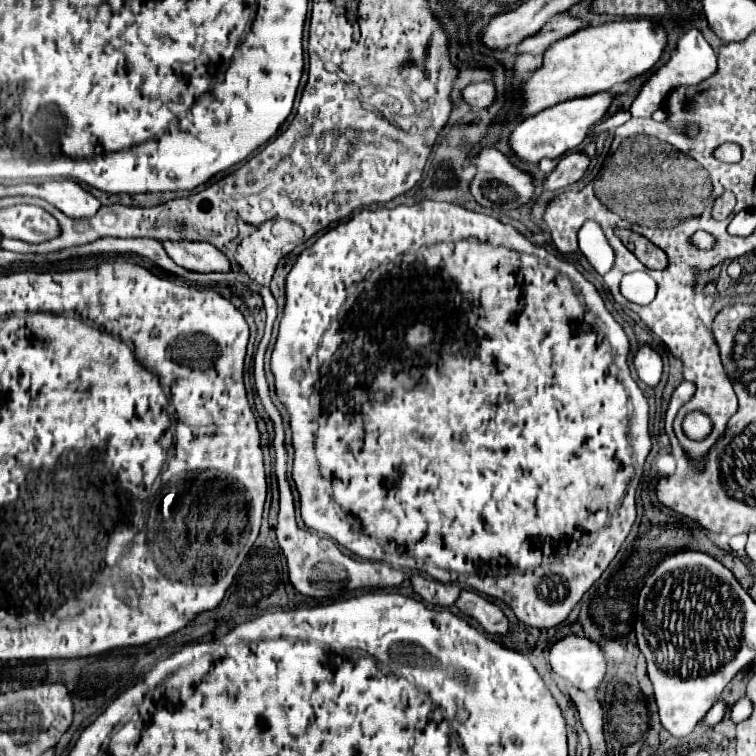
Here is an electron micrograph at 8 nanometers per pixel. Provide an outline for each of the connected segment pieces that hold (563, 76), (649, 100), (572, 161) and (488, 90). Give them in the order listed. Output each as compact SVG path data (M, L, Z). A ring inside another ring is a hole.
M619 19L611 23L601 23L601 25L589 25L573 35L553 43L545 51L543 65L529 77L529 83L523 85L523 115L535 115L537 111L543 111L545 107L553 107L557 103L563 103L565 99L575 99L575 97L585 97L585 95L595 95L601 91L613 91L619 83L631 81L645 71L649 71L659 57L663 55L663 49L667 47L667 33L665 29L651 19Z
M691 27L679 41L677 45L677 51L669 57L669 61L665 65L661 65L657 69L657 73L653 73L649 77L649 81L641 87L639 95L635 97L633 105L631 105L631 115L633 117L651 117L657 109L663 107L665 99L669 93L673 93L677 87L683 87L683 85L699 85L703 83L709 75L715 75L717 73L717 55L713 51L713 47L703 39L701 31Z
M575 151L575 153L565 155L557 163L557 169L553 173L549 173L547 179L543 181L543 189L545 191L559 191L559 189L569 187L571 183L575 183L583 177L583 173L589 169L589 163L591 163L591 159L587 153Z
M471 83L469 87L463 89L463 97L467 99L467 103L471 107L485 109L485 107L489 107L489 105L495 103L497 91L495 91L493 83Z

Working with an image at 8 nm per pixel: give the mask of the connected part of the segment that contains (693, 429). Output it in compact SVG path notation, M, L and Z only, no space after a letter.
M693 411L689 413L689 417L685 419L685 433L691 437L691 439L703 439L705 435L711 433L711 419L701 413L701 411Z

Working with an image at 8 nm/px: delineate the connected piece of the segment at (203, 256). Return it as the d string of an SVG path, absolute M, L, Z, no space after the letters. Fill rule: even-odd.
M175 241L163 243L165 251L169 253L169 257L189 269L189 271L197 271L197 273L213 273L213 271L231 271L231 263L229 259L213 245L205 243L205 241Z

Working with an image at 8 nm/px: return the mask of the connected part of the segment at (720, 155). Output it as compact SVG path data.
M724 143L713 153L714 157L726 163L737 163L741 160L741 148L733 143Z

